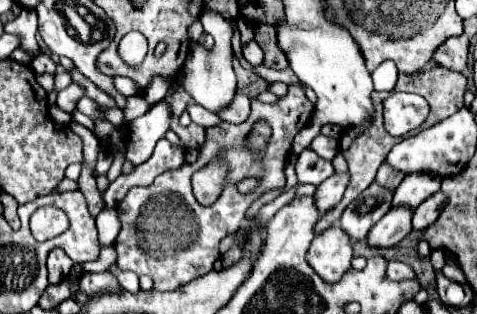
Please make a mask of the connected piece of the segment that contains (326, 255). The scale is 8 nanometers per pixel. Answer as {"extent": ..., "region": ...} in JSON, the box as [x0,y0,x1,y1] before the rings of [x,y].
{"extent":[307,225,351,282],"region":[[[338,225],[316,235],[307,252],[307,262],[327,282],[337,282],[351,268],[351,258],[351,238]]]}

